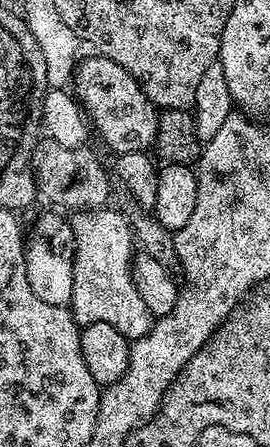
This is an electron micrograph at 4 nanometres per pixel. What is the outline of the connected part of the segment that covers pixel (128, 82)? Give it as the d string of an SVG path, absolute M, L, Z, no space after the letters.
M102 56L84 57L76 65L73 75L74 85L79 85L77 97L89 119L90 125L103 137L103 142L118 156L137 152L147 152L155 145L159 136L159 114L155 103L150 102L137 80L113 60Z

